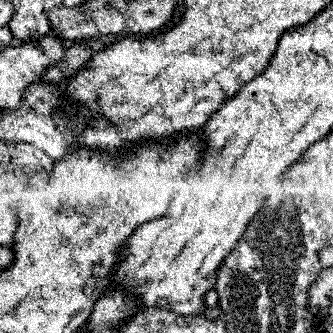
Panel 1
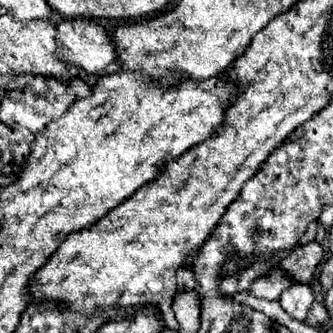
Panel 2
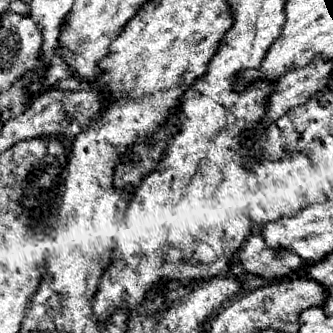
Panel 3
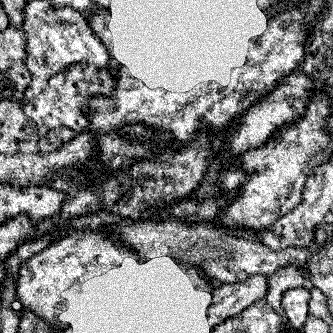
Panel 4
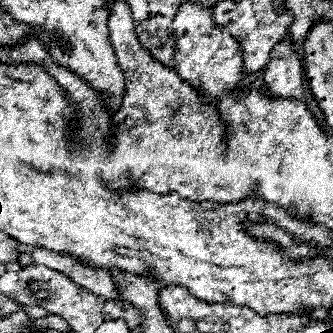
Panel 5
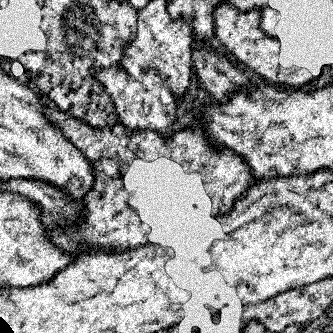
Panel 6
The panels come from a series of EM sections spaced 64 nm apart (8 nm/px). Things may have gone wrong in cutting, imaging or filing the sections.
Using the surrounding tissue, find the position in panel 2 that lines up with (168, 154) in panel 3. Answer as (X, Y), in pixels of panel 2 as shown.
(131, 181)

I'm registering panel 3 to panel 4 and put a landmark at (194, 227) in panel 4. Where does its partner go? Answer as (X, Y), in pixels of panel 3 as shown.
(95, 126)

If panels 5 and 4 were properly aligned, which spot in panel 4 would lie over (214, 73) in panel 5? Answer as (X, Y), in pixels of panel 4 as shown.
(98, 101)

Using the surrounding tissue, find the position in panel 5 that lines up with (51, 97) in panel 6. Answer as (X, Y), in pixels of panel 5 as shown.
(132, 15)

